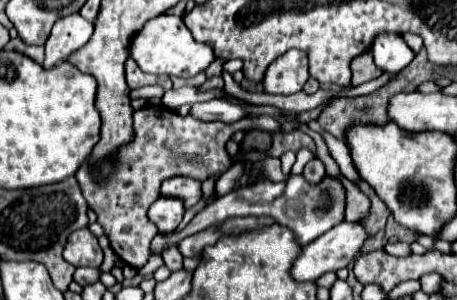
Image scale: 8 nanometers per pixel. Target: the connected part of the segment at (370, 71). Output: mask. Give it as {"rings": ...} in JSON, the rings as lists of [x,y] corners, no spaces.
{"rings":[[[370,50],[356,56],[350,62],[350,70],[352,70],[352,86],[360,86],[360,84],[364,84],[368,80],[374,80],[374,78],[382,76],[382,70],[374,64]]]}

